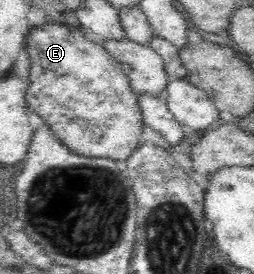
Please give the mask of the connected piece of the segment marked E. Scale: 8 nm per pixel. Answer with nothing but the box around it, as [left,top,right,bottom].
[25,16,143,160]

